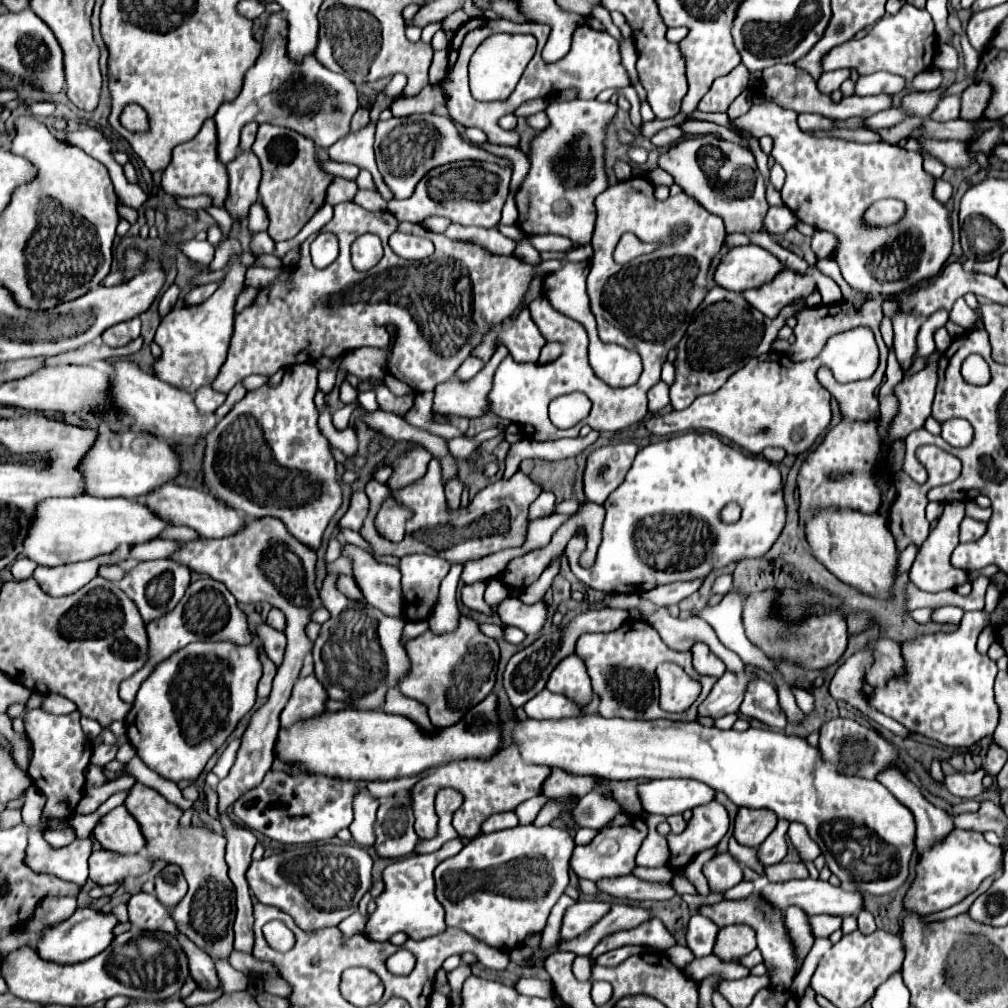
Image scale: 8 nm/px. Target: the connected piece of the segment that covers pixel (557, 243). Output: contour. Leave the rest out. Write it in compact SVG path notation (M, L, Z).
M529 235L527 237L537 251L569 251L573 243L561 235Z

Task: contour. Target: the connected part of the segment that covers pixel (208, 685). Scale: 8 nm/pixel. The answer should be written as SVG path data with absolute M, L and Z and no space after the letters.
M189 643L161 661L141 685L137 693L139 711L135 697L125 717L127 739L137 755L159 775L175 783L181 779L195 779L233 733L239 719L255 705L259 679L261 663L255 645Z

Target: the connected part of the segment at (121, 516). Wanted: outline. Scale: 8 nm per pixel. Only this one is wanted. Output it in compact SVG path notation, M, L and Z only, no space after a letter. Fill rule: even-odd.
M91 495L51 497L35 505L31 531L27 531L27 539L23 539L23 555L37 565L57 567L111 553L123 543L137 545L151 541L167 527L165 521L135 499L99 499Z

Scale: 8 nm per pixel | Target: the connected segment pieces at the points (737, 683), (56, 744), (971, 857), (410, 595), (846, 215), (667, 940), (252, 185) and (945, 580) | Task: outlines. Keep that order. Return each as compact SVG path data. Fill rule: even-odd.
M729 671L715 681L711 693L707 699L699 705L697 717L723 717L727 713L737 713L739 705L743 701L743 693L747 687L747 681L753 677L753 673L745 675L731 675Z
M33 709L25 715L25 729L31 743L31 751L35 745L35 753L31 757L27 773L33 779L33 785L39 791L43 791L43 795L47 797L47 805L41 817L41 831L47 831L45 821L49 817L69 819L81 801L85 769L89 765L93 747L91 747L91 741L83 735L79 719L81 719L79 711L67 713L67 715L51 715L47 711Z
M953 829L943 843L937 843L927 855L919 857L917 875L903 897L903 909L917 915L929 915L957 905L973 893L985 877L1001 869L1001 859L1001 847L989 845L979 831Z
M407 555L401 559L403 617L407 621L425 621L431 617L439 597L439 585L449 571L445 559L433 555Z
M763 101L759 105L753 105L745 115L737 119L729 119L731 127L735 131L747 131L753 137L771 135L775 141L773 147L773 159L779 163L785 171L785 185L781 189L783 203L807 225L813 225L815 229L823 229L833 233L839 239L839 245L835 249L835 259L841 267L843 279L859 293L865 293L873 299L891 299L899 293L915 287L921 281L927 281L935 277L943 263L951 255L953 235L951 235L951 223L949 223L949 211L943 203L939 203L933 197L933 177L923 171L923 157L919 153L907 151L897 145L889 145L885 141L879 143L855 143L855 141L843 141L843 139L817 139L807 133L803 133L797 125L797 113L791 109L783 109L771 101ZM883 197L899 199L907 205L907 215L893 227L881 227L881 229L869 229L861 225L861 215L865 209Z
M649 919L647 923L641 923L635 929L617 931L615 935L609 935L607 939L603 939L591 951L589 957L595 961L599 955L603 955L607 951L613 951L617 947L625 947L625 945L643 945L643 947L653 947L653 949L659 949L659 951L667 951L669 947L675 945L675 939L659 919Z
M239 151L231 163L227 163L229 171L229 199L227 211L237 215L237 221L245 223L249 207L257 199L259 179L261 179L261 165L253 151Z
M951 501L945 505L943 515L939 517L935 529L931 529L927 541L919 547L917 557L911 565L909 571L909 579L913 585L917 585L921 591L929 591L929 593L937 593L937 591L945 591L945 589L955 589L957 585L967 583L967 573L963 569L955 569L949 563L949 557L953 553L953 549L959 545L959 525L965 517L965 505L961 501Z

